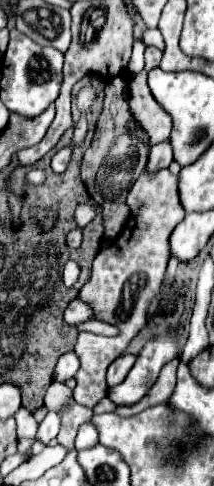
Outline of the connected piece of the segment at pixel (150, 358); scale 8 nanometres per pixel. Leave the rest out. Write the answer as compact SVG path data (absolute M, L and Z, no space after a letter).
M161 334L153 340L149 340L137 354L135 366L131 368L131 372L127 374L123 384L109 388L109 398L113 402L125 404L125 406L137 404L149 392L149 388L155 384L161 368L169 360L179 356L179 352L181 352L181 348L173 334Z

